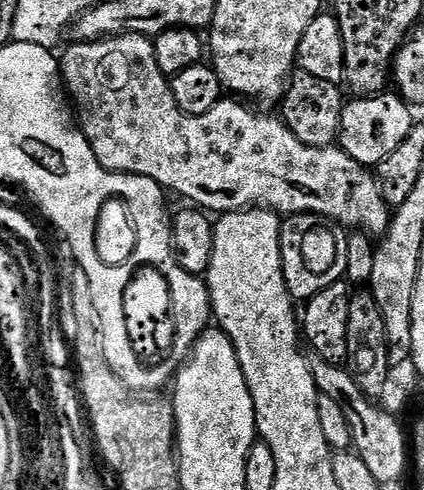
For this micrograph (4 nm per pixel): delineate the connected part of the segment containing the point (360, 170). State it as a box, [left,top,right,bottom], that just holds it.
[60,32,392,238]

